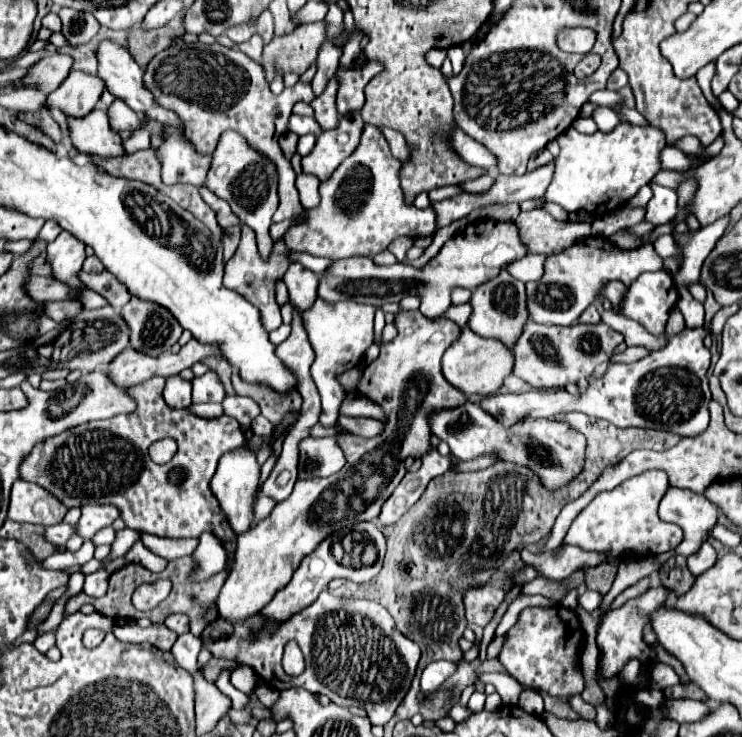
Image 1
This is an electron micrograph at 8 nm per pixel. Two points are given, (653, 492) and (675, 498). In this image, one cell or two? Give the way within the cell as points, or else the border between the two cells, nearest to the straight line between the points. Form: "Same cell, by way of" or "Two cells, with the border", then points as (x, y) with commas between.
Two cells, with the border (655, 557), (656, 555), (674, 550), (684, 538), (683, 529), (678, 524), (665, 522), (658, 515), (660, 501), (670, 486)

